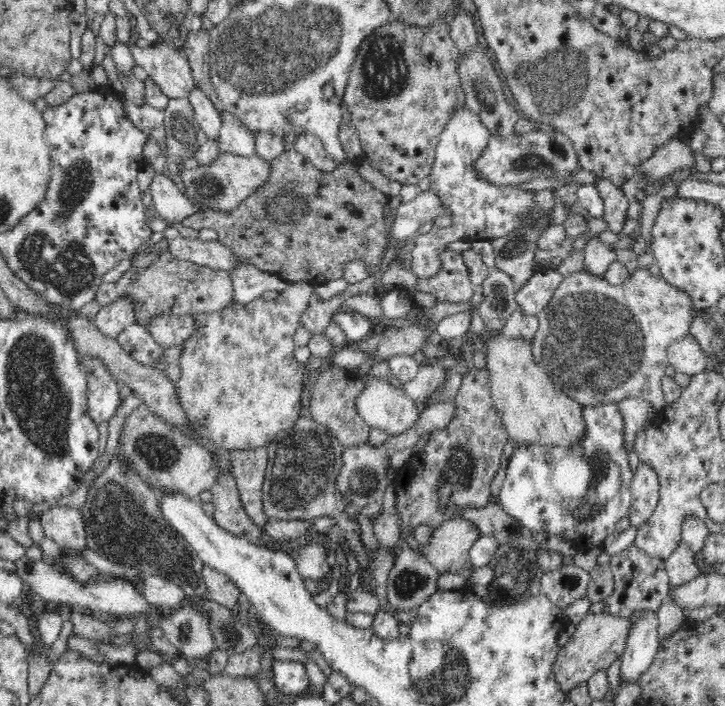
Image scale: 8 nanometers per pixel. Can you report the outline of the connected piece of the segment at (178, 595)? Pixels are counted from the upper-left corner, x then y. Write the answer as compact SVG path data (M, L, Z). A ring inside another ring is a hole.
M147 574L144 580L143 595L148 603L166 608L171 612L186 600L180 586L158 575Z

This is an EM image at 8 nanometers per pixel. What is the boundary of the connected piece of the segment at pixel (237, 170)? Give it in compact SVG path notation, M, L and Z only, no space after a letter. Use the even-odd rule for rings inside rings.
M222 151L214 162L209 165L198 165L197 168L185 169L180 171L182 182L184 182L185 197L196 202L197 206L206 206L208 210L226 210L234 209L249 197L250 194L262 186L263 182L270 174L270 160L264 160L257 154L250 157L236 156L229 152Z

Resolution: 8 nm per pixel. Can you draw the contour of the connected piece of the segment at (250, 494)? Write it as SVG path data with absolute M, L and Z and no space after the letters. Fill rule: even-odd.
M267 446L259 447L258 449L250 450L250 452L242 450L229 452L230 473L237 485L243 509L250 517L250 520L254 522L254 524L257 524L260 528L263 528L268 520L270 520L264 512L262 500L262 487L264 484L265 470L268 462L268 451L266 451L266 447Z

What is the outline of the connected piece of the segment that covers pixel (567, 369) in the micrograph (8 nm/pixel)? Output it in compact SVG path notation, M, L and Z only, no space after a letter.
M637 267L634 271L630 272L628 278L619 285L610 285L610 282L606 281L605 278L598 278L588 273L586 270L572 273L562 279L562 282L554 291L549 306L546 306L546 309L542 310L542 312L537 315L539 321L538 331L531 343L532 354L534 354L533 359L536 361L536 365L552 379L552 383L554 383L560 391L566 393L570 398L573 398L584 407L600 403L622 402L622 399L625 398L638 397L646 399L652 404L654 409L661 412L667 404L661 390L661 383L662 378L665 376L665 369L669 364L669 347L674 341L686 339L689 335L690 324L694 324L694 318L696 318L696 314L698 313L699 310L696 310L694 303L692 303L692 299L688 297L686 292L672 286L662 277L654 277L648 269Z

